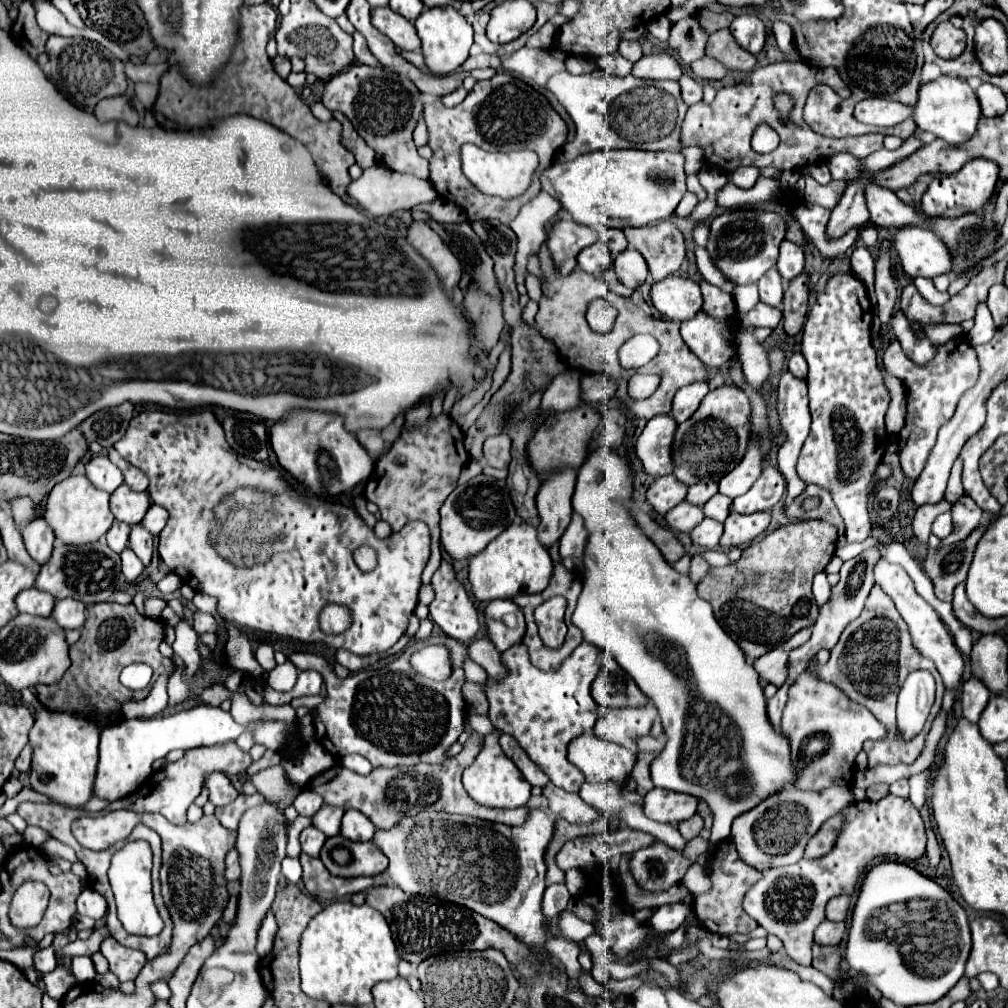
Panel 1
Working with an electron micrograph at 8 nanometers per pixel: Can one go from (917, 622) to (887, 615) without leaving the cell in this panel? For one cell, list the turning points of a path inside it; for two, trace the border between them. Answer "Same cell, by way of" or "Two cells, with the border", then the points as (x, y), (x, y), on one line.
Two cells, with the border (875, 584), (879, 584), (882, 590), (894, 601), (900, 616), (908, 625), (916, 650), (922, 656), (934, 662), (940, 676)

